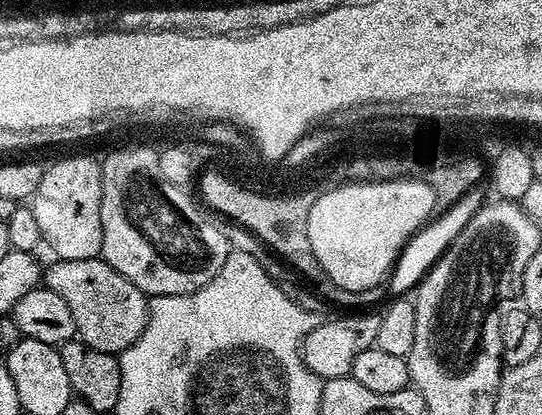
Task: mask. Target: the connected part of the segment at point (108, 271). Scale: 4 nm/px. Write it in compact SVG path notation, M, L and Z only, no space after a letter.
M90 257L89 259L69 259L61 261L52 260L52 265L45 269L46 288L57 291L61 299L69 306L69 315L73 315L75 332L78 340L84 341L93 351L105 351L106 353L120 354L124 353L145 331L147 326L147 306L149 298L146 293L142 293L136 285L129 283L125 275L116 271L108 261L99 257Z

